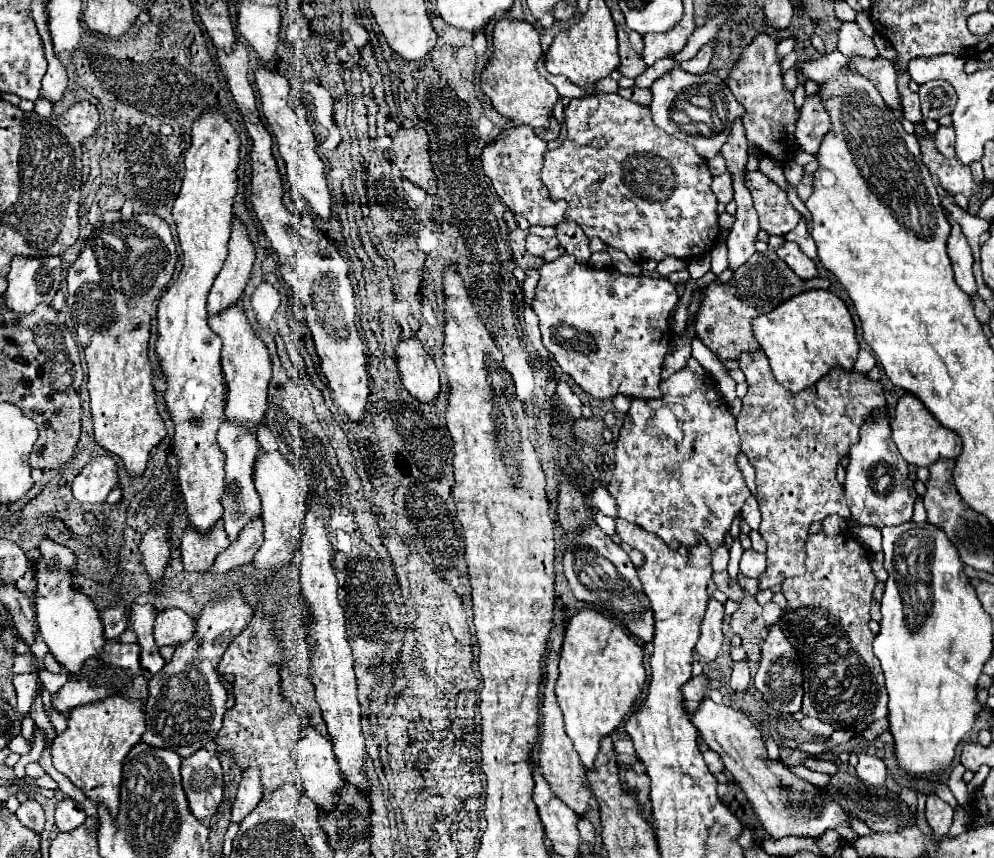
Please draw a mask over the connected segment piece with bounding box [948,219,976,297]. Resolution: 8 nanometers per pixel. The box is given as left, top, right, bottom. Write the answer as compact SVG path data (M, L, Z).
M952 221L952 233L948 237L948 255L950 255L950 261L952 261L952 267L954 267L954 279L956 279L956 285L966 293L966 295L976 295L976 279L974 279L974 273L972 273L972 267L974 267L974 257L972 257L972 251L966 243L966 237L960 229L960 225L956 221Z

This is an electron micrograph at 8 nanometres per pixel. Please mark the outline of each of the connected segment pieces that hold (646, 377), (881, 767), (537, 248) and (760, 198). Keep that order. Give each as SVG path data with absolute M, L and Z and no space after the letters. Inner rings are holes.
M562 255L540 267L540 281L532 309L540 321L544 347L552 353L562 371L568 373L594 399L612 399L618 393L640 399L658 399L662 361L672 339L668 319L676 301L676 287L664 277L622 275L614 267L594 269L590 265L576 263L572 255Z
M860 753L858 755L858 765L856 765L856 773L858 773L858 777L864 781L864 783L868 783L868 785L884 785L884 781L886 781L886 765L884 765L884 761L882 759L878 759L878 757L872 757L872 755L868 755L868 753Z
M528 235L526 239L526 251L530 255L544 255L544 251L548 249L556 249L558 247L558 241L554 237L536 237L536 235Z
M760 171L748 173L746 183L760 217L760 229L768 231L770 235L786 235L788 231L796 229L800 213L790 205L786 191L782 191Z

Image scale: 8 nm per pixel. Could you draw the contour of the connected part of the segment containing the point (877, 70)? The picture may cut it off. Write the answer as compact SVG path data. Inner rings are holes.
M854 55L848 61L848 71L856 71L854 75L862 75L868 81L872 81L872 85L880 91L880 95L888 103L888 107L900 109L900 97L898 97L898 87L896 87L896 69L886 57L878 55L876 59L868 59L868 57Z

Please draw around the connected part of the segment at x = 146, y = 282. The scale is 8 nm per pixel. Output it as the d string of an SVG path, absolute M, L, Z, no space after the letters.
M106 211L102 213L100 221L94 225L94 231L90 235L90 239L84 241L84 247L78 253L78 259L74 261L74 265L68 269L68 309L76 327L76 335L80 345L84 347L84 357L88 363L88 393L90 393L90 407L92 407L92 421L94 421L94 439L98 445L102 445L106 451L116 453L130 475L142 475L142 471L146 469L146 461L148 461L148 453L154 445L158 445L164 437L166 437L166 425L156 409L156 389L154 389L154 369L150 365L148 359L148 341L150 341L150 313L154 307L156 297L160 297L160 293L166 289L166 283L172 279L174 275L174 267L176 267L176 245L170 233L168 223L158 217L156 213L134 213L134 215L122 215L122 211Z

